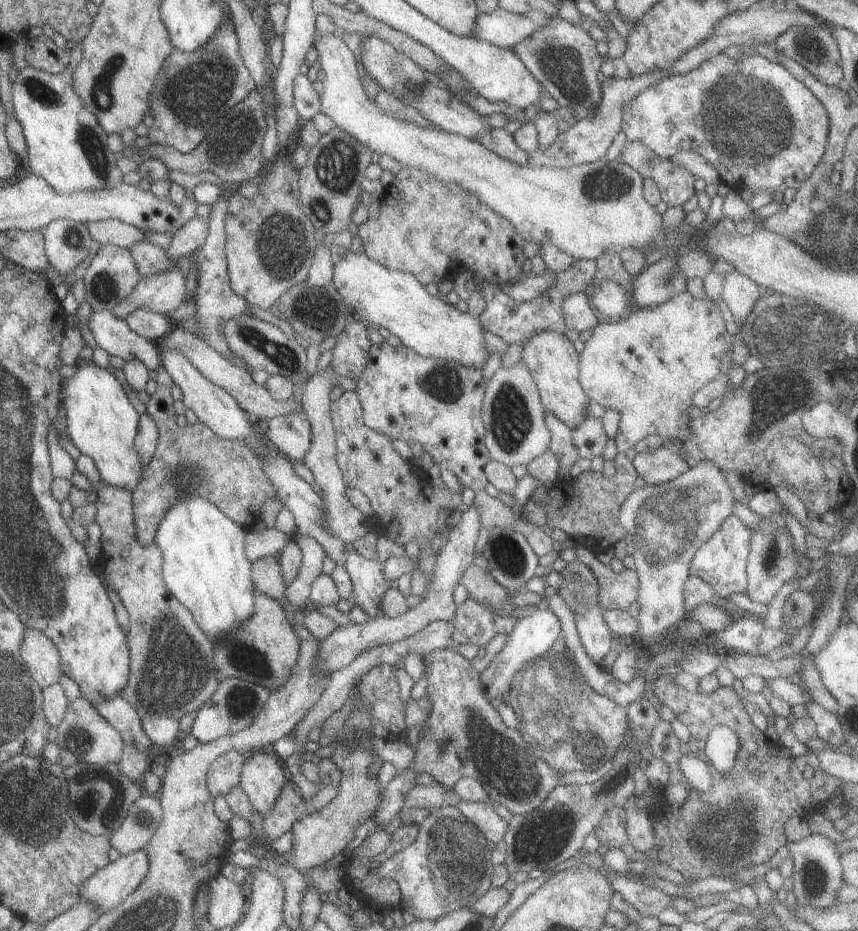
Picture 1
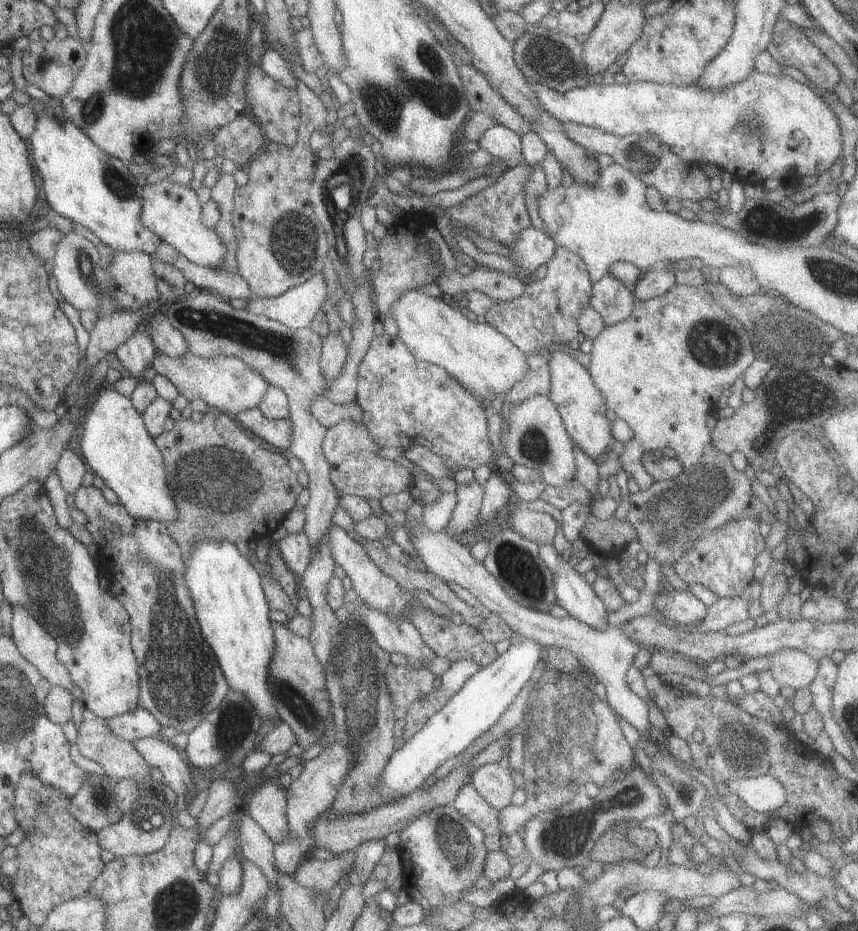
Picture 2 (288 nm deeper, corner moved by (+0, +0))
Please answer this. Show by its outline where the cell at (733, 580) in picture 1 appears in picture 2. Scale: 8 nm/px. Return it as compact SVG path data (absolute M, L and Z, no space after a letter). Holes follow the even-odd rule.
M739 518L727 522L711 532L705 532L693 546L673 564L675 574L685 584L701 584L707 586L717 600L719 598L737 598L743 588L755 578L755 558L765 550L765 538L759 532L759 522L753 518Z

